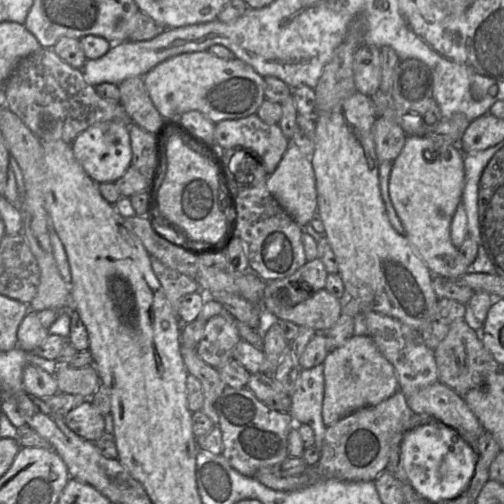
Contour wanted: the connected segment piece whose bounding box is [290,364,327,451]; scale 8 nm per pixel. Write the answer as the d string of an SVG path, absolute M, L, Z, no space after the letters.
M323 364L309 369L301 369L295 390L291 396L290 414L296 424L308 424L315 434L315 445L320 449L327 426L322 418L324 398Z

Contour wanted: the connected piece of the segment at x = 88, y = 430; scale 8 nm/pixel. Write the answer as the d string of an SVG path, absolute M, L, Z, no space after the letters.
M89 399L64 416L65 424L78 436L95 442L105 433L105 420Z

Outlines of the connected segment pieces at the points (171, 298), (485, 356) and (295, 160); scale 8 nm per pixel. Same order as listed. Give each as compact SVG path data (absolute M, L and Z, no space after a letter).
M150 256L152 270L159 280L172 311L177 315L181 298L200 290L199 285L190 277L165 266L157 258Z
M456 319L451 324L447 335L434 350L434 356L439 381L461 396L481 387L490 374L501 371L502 367L484 346L480 332L471 328L464 319Z
M290 142L275 171L266 179L266 188L281 207L301 227L309 223L317 211L317 192L315 174L311 158L304 155L299 148Z

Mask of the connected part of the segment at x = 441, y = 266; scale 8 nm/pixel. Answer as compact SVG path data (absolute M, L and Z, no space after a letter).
M407 136L403 149L392 162L389 196L405 229L405 236L434 276L457 279L470 270L452 243L450 226L462 201L464 153L456 143L435 137Z

